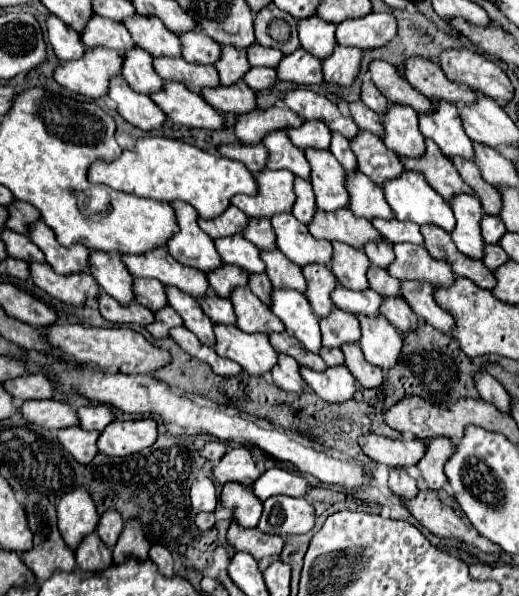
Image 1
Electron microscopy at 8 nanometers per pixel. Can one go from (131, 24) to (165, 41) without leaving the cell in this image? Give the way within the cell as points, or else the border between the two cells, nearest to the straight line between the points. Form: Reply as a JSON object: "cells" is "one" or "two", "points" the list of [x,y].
{"cells":"one","points":[[147,32]]}

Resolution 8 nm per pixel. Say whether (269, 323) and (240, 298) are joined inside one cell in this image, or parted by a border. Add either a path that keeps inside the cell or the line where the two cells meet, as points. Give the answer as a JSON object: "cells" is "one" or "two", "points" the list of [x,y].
{"cells":"one","points":[[266,328]]}

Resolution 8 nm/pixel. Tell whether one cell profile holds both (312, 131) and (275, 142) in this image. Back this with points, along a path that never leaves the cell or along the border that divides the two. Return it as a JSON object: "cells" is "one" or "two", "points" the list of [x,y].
{"cells":"two","points":[[287,132],[288,137],[290,137],[290,141],[296,147],[298,147],[299,150],[302,150],[304,152]]}

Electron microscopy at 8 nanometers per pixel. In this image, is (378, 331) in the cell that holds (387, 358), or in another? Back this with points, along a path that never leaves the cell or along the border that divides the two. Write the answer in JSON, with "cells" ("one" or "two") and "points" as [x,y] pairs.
{"cells":"one","points":[[382,345]]}

